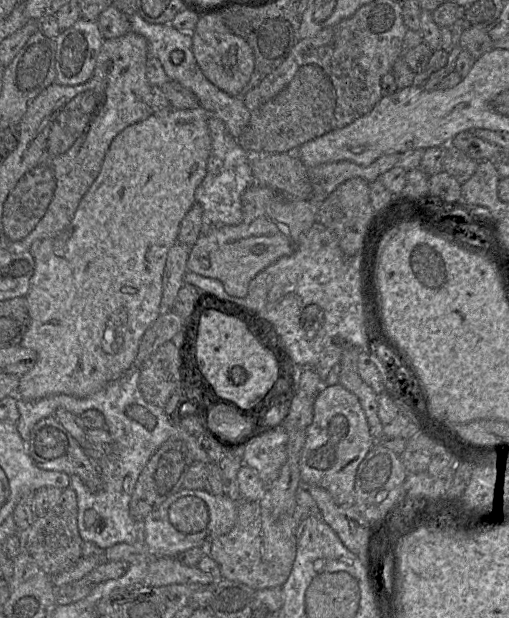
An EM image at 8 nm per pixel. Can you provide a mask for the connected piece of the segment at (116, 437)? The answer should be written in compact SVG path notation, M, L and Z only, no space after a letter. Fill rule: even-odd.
M131 368L120 378L109 382L98 392L77 398L66 394L52 395L35 401L27 401L17 397L19 419L16 428L26 443L35 424L43 418L54 416L58 408L63 408L75 415L80 415L89 409L100 411L105 418L105 429L113 439L113 454L109 454L110 472L103 476L104 486L97 493L91 492L77 475L70 476L69 487L77 496L78 518L77 526L83 542L92 542L106 550L116 544L133 544L141 539L141 522L135 521L129 512L129 502L137 479L155 451L169 438L183 440L195 462L212 463L199 439L173 424L163 408L148 403L139 389L139 370ZM93 509L97 512L101 525L88 528L85 526L85 511Z

